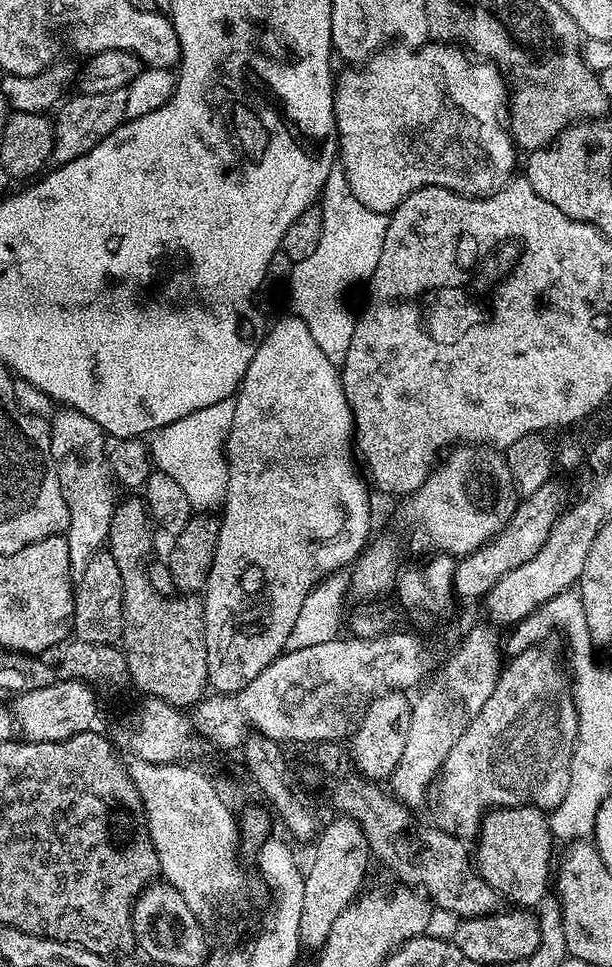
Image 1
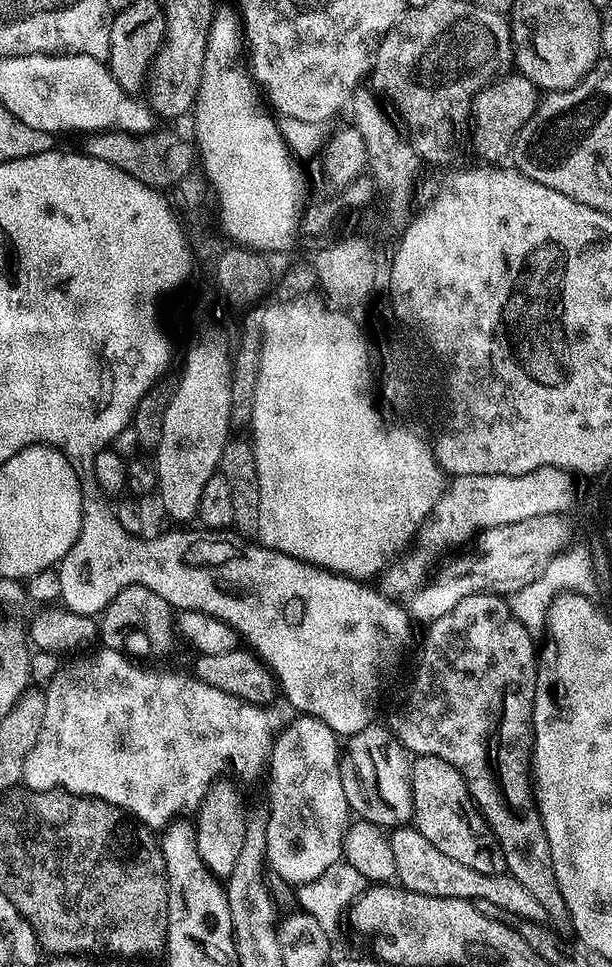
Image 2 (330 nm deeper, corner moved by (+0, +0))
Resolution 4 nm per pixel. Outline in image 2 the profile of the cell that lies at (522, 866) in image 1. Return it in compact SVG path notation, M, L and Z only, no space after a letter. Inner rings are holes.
M416 756L411 761L410 771L412 773L412 820L414 826L430 842L430 846L438 846L446 858L454 858L462 862L470 870L478 870L478 874L490 874L491 876L503 873L504 855L500 849L500 843L496 841L495 834L484 820L476 803L472 801L472 795L468 792L466 782L462 774L454 766L442 762L437 756Z

